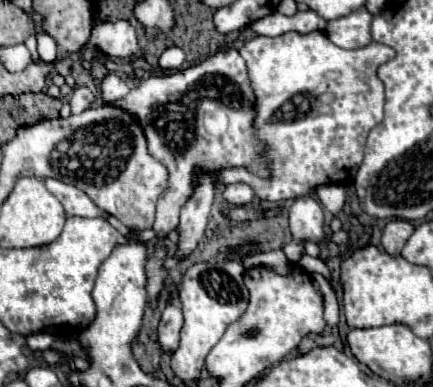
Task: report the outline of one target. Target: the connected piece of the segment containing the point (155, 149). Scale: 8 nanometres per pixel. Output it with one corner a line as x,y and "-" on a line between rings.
237,49
219,51
213,57
207,57
199,65
181,69
173,75
163,77
149,77
139,87
133,87
127,97
115,101
117,107
123,107
125,111
131,111
139,119
139,125
143,127
149,143
149,151
155,159
159,159
169,169
169,183
165,193
161,195
157,203
157,219
153,223
153,231
157,233
157,239
165,239
167,233
175,231
179,225
179,209
189,199
193,189
193,169
211,171
217,173
221,167
247,167
255,171
261,177
267,177
267,167
263,167
261,157
261,145
253,133
253,103
255,95
249,85
245,61
239,55

